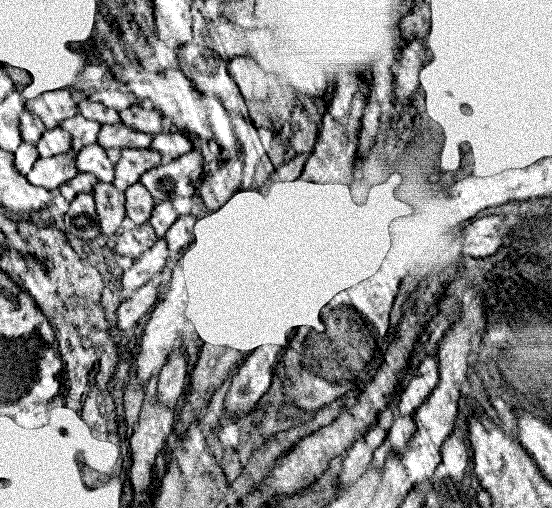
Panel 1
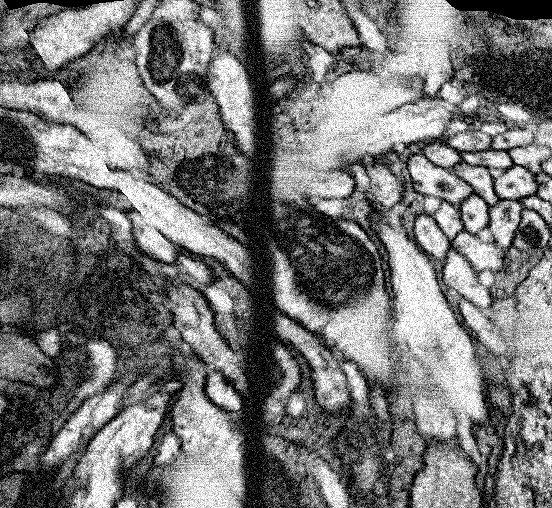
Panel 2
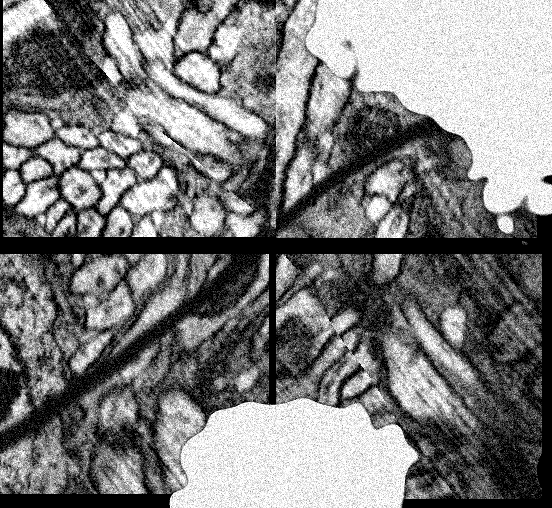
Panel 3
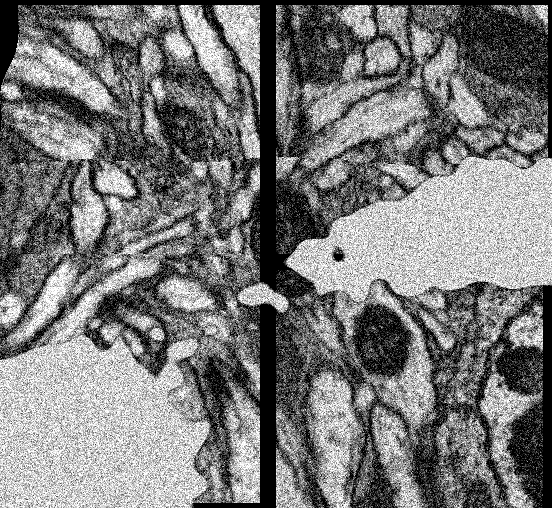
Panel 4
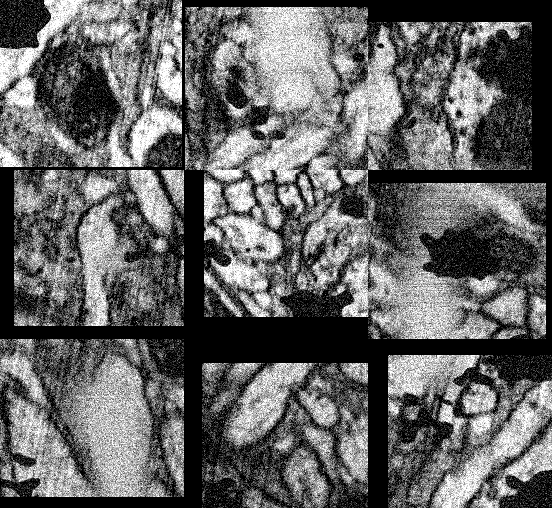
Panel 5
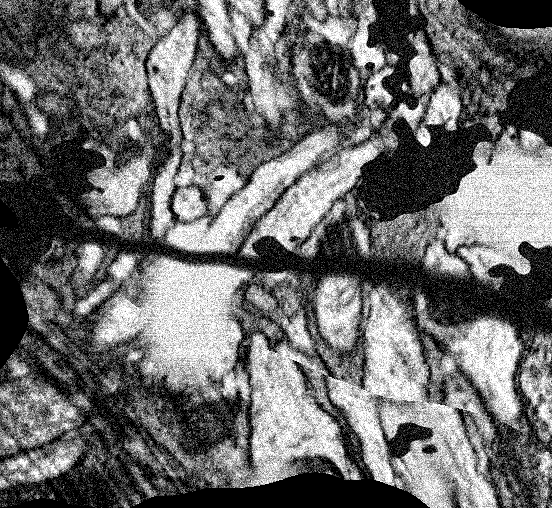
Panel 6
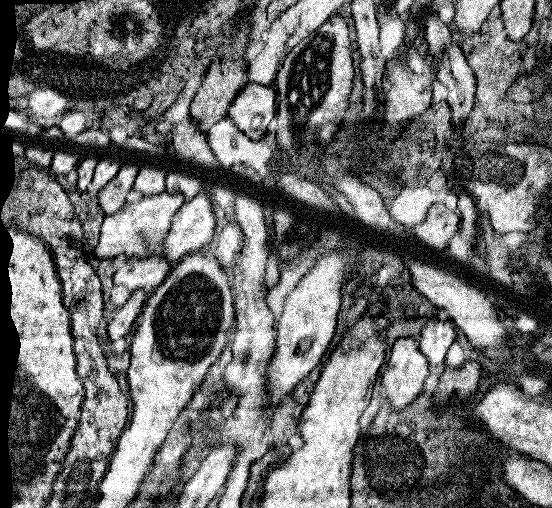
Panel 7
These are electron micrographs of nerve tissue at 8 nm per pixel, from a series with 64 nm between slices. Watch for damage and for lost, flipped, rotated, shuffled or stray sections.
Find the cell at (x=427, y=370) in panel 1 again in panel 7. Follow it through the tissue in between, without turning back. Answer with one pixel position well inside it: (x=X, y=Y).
(x=436, y=338)

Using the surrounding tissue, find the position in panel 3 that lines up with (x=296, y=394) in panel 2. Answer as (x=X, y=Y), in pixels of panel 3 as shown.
(x=244, y=374)

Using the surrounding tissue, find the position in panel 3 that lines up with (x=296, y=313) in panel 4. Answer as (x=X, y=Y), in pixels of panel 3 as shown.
(x=206, y=341)

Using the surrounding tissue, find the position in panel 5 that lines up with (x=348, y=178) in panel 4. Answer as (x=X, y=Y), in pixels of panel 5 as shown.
(x=138, y=28)

